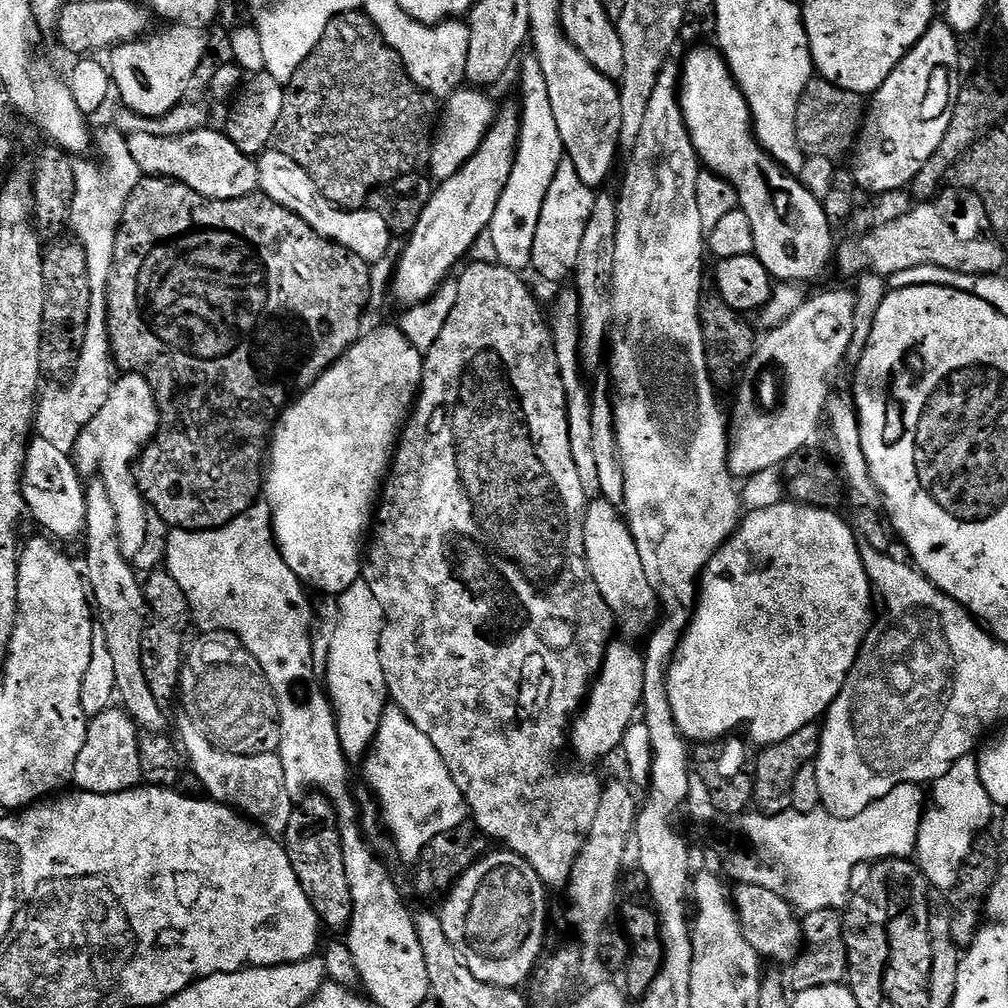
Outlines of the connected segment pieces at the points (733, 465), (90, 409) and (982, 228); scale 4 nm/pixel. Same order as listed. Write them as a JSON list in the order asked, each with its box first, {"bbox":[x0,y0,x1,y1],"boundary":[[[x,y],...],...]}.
[{"bbox":[728,288,856,478],"boundary":[[[836,288],[833,292],[820,292],[817,296],[809,295],[804,304],[782,322],[782,326],[765,331],[759,337],[756,353],[752,355],[751,367],[764,372],[773,364],[784,371],[784,397],[780,400],[777,412],[763,412],[756,405],[756,392],[752,388],[744,388],[736,400],[736,417],[730,420],[730,443],[728,445],[728,469],[733,477],[747,478],[759,471],[771,467],[781,467],[798,450],[809,447],[816,436],[816,431],[822,428],[825,419],[824,407],[830,395],[828,383],[836,372],[836,367],[845,363],[848,347],[854,338],[854,310],[856,309],[855,291]]]},{"bbox":[34,356,114,454],"boundary":[[[78,356],[76,371],[69,384],[67,386],[54,384],[51,385],[52,388],[47,387],[41,393],[34,421],[34,428],[39,439],[53,444],[53,447],[57,447],[63,453],[70,454],[75,449],[75,443],[81,430],[106,404],[114,383],[112,372],[114,373],[113,360],[84,360]]]},{"bbox":[834,195,1006,278],"boundary":[[[974,195],[964,198],[968,200],[961,204],[956,196],[943,196],[939,197],[940,204],[917,203],[917,208],[912,208],[885,224],[877,223],[871,230],[860,234],[857,240],[848,240],[841,248],[839,245],[834,252],[835,263],[840,263],[841,270],[851,278],[871,272],[887,278],[898,274],[898,270],[910,270],[910,266],[927,264],[942,266],[946,270],[954,270],[967,276],[1003,273],[1006,248],[992,231],[986,206],[982,206],[982,202]]]}]

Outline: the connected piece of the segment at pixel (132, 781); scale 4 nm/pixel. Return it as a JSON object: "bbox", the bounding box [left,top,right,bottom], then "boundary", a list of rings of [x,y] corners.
{"bbox":[74,706,141,794],"boundary":[[[113,706],[91,717],[82,754],[78,754],[78,762],[74,762],[75,787],[94,794],[118,794],[137,787],[141,783],[140,737],[135,721],[119,707]]]}

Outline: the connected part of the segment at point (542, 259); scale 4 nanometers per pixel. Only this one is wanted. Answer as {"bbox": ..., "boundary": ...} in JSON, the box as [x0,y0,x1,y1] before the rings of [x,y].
{"bbox":[532,158,597,284],"boundary":[[[565,158],[558,166],[558,174],[554,174],[554,182],[550,182],[550,190],[546,190],[546,202],[542,202],[542,218],[538,218],[538,230],[534,233],[534,250],[532,251],[533,273],[537,272],[544,280],[556,284],[573,275],[578,262],[578,249],[582,247],[582,234],[586,234],[586,222],[590,222],[590,210],[594,210],[597,193],[578,178],[578,170],[574,170],[574,162]]]}

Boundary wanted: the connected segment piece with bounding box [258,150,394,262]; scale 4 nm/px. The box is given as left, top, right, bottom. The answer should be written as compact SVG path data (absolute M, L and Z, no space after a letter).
M268 150L259 157L258 163L259 191L274 202L286 206L286 210L301 216L320 236L342 245L346 250L358 254L358 258L369 262L380 260L387 254L388 247L391 246L392 240L394 241L394 233L388 229L386 222L382 222L382 218L378 218L378 214L370 210L337 208L320 193L310 174L306 174L306 170L302 170L302 166L294 162L294 158L286 158L286 154Z

